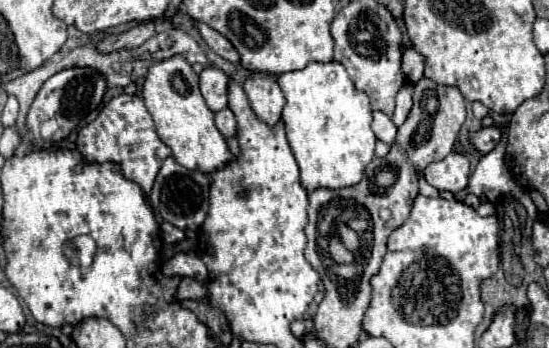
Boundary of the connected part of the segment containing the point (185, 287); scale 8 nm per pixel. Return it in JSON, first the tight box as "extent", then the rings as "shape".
{"extent":[177,277,207,299],"shape":[[[185,277],[179,285],[179,291],[177,291],[177,297],[179,299],[205,299],[207,297],[207,287],[203,283],[199,283],[197,279],[191,279],[191,277]]]}

